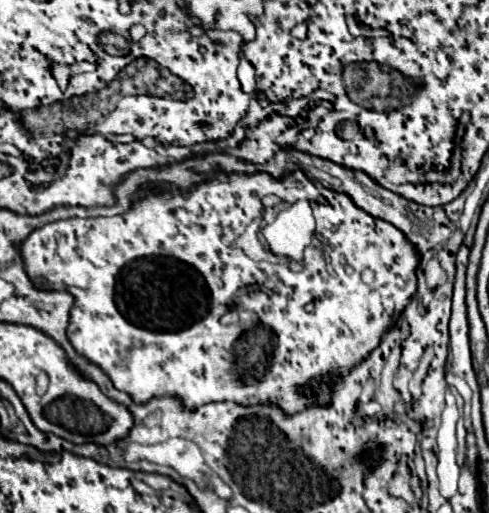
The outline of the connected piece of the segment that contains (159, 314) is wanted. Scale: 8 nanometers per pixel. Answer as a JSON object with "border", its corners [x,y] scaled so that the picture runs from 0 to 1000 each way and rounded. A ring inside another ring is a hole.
{"border":[[[440,331],[419,355],[399,359],[382,374],[366,366],[329,366],[325,359],[292,359],[292,382],[272,390],[260,413],[227,425],[137,425],[100,433],[72,444],[35,483],[72,561],[133,565],[149,573],[153,589],[137,635],[145,674],[174,702],[202,713],[231,752],[264,768],[272,784],[297,788],[321,772],[354,772],[366,776],[382,799],[403,799],[415,788],[464,784],[468,776],[472,788],[489,791],[562,788],[587,811],[599,811],[632,791],[677,788],[677,749],[661,737],[669,729],[681,741],[710,733],[726,710],[775,674],[779,659],[808,635],[840,589],[840,577],[853,565],[849,526],[861,511],[861,495],[836,476],[820,448],[787,429],[755,421],[701,374],[673,366],[652,370],[638,353],[628,357],[622,339],[609,331],[562,351],[546,335],[464,339]],[[607,355],[616,355],[618,365],[609,365]],[[550,380],[564,380],[587,402],[611,390],[636,394],[648,448],[628,483],[620,526],[611,530],[599,530],[587,511],[521,511],[501,499],[497,487],[472,480],[493,456],[493,437],[509,437],[521,421],[550,421],[550,429],[558,429],[562,405],[542,405],[534,398],[534,390]],[[787,437],[800,456],[783,452]],[[751,522],[767,534],[755,554],[738,546],[738,534]],[[448,632],[468,632],[468,671],[452,671],[444,682]],[[476,682],[485,698],[493,698],[493,721],[485,721],[493,741],[526,737],[526,721],[509,713],[517,698],[542,706],[542,698],[558,690],[546,710],[546,729],[517,745],[493,745],[481,729]],[[464,717],[468,760],[452,756],[452,749],[464,745],[452,737],[452,725],[464,725]],[[616,756],[632,756],[636,764],[620,768]]]}

